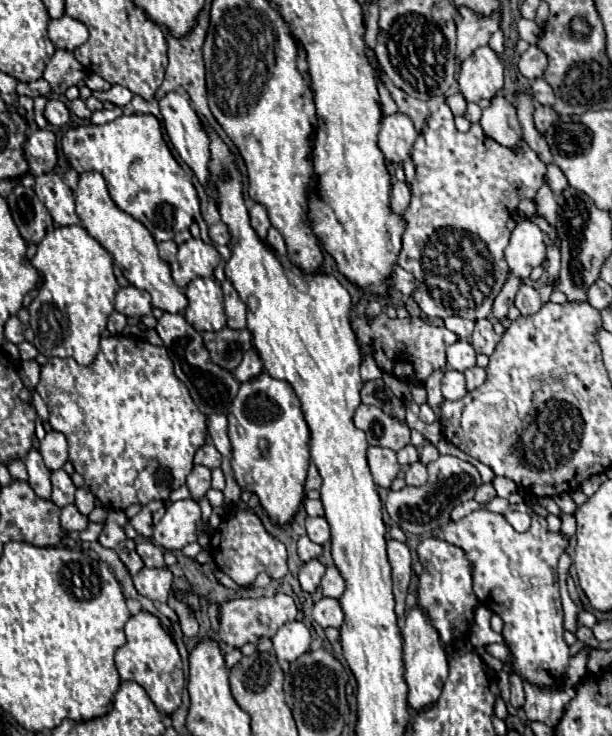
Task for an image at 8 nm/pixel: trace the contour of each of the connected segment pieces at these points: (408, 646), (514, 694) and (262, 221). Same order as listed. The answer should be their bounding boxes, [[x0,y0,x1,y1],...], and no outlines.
[[402,606,448,710],[510,672,524,708],[250,202,270,240]]

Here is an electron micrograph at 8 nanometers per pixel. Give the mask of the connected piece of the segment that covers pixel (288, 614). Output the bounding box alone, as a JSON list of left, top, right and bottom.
[220,594,298,648]

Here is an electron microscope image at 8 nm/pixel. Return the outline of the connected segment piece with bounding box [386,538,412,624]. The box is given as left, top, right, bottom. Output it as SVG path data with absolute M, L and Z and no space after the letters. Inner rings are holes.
M394 538L386 540L386 552L388 552L388 562L392 566L392 582L394 582L394 598L396 598L396 616L398 622L402 624L404 612L406 612L406 594L408 586L412 580L412 558L410 550L404 542L398 542Z

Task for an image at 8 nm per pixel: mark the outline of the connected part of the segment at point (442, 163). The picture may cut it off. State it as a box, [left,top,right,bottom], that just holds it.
[398,104,546,318]

